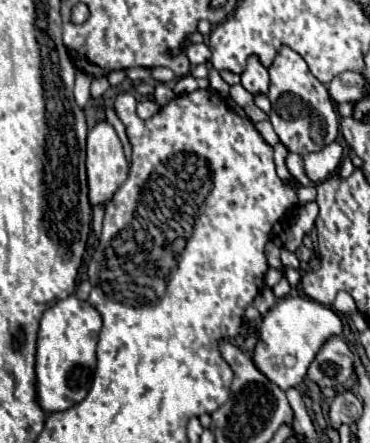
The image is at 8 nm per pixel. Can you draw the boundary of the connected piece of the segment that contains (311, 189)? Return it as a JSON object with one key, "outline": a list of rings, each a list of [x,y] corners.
{"outline":[[[310,183],[308,187],[302,187],[302,185],[298,185],[296,187],[296,197],[298,197],[298,203],[300,205],[304,205],[304,203],[308,203],[308,201],[314,201],[314,197],[316,197],[316,187]]]}

